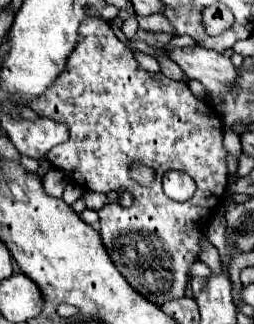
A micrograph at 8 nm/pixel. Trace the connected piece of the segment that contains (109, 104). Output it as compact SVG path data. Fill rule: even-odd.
M87 17L87 21L83 21L83 25L79 27L79 45L75 45L63 73L59 73L59 81L51 85L51 89L43 93L43 97L31 101L31 109L69 127L69 141L57 145L55 149L51 149L51 153L47 153L47 161L63 171L69 181L75 181L89 191L104 194L127 189L135 197L129 209L123 209L117 203L109 203L99 209L99 233L103 245L125 281L157 307L171 299L185 297L189 267L199 259L201 253L201 239L205 235L203 225L223 203L223 193L227 187L227 151L223 147L223 123L217 109L211 103L197 99L189 91L187 83L167 79L163 73L143 71L135 63L131 49L115 37L107 21L93 17ZM131 163L151 167L155 171L153 185L139 185L137 181L133 181L129 177ZM171 169L185 171L189 177L195 179L197 193L193 195L193 199L179 203L163 193L161 177Z

